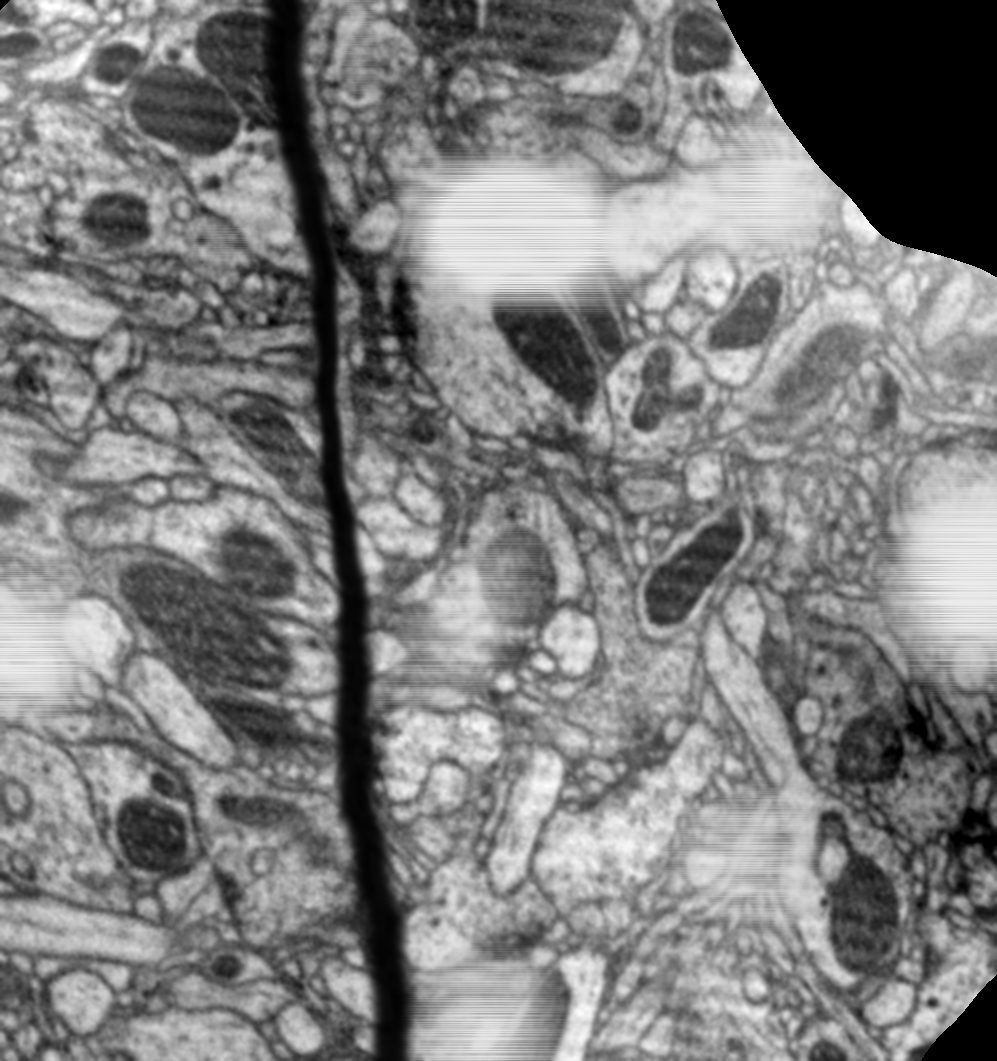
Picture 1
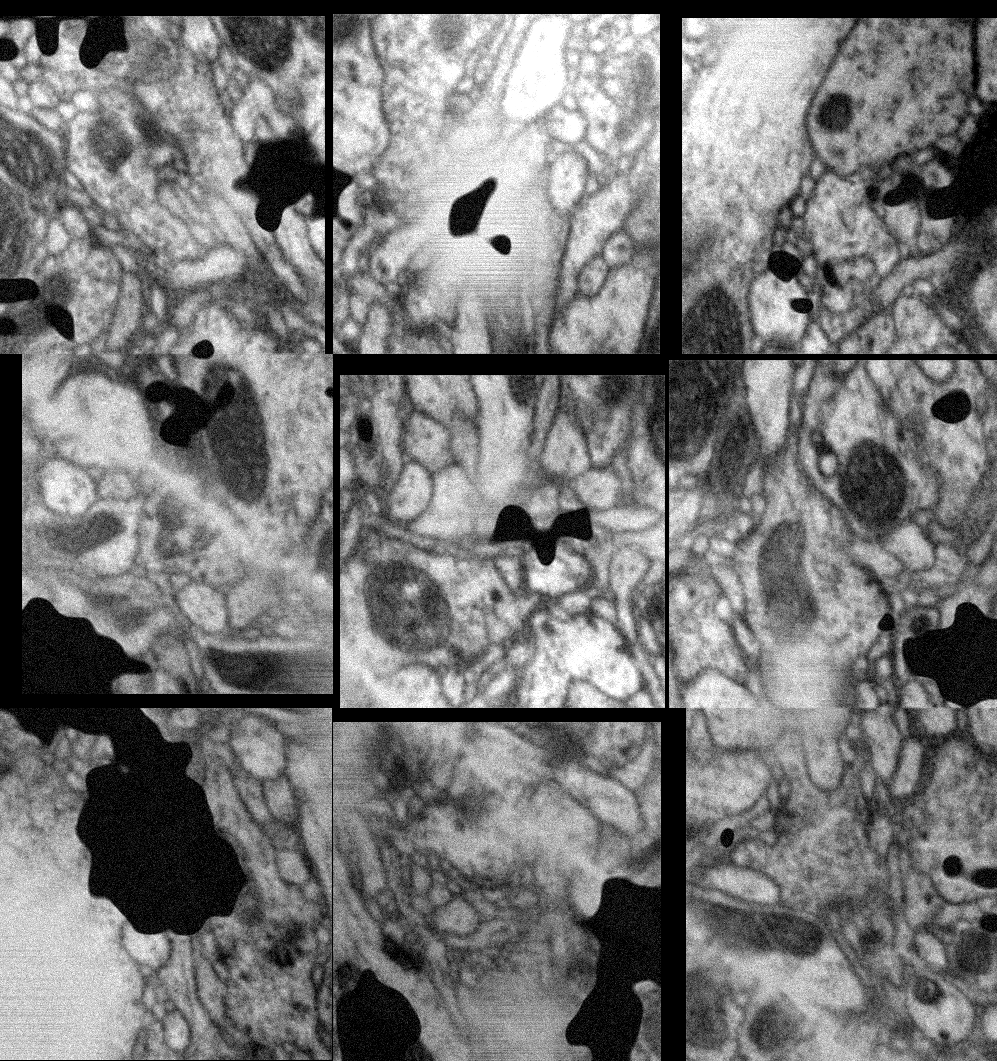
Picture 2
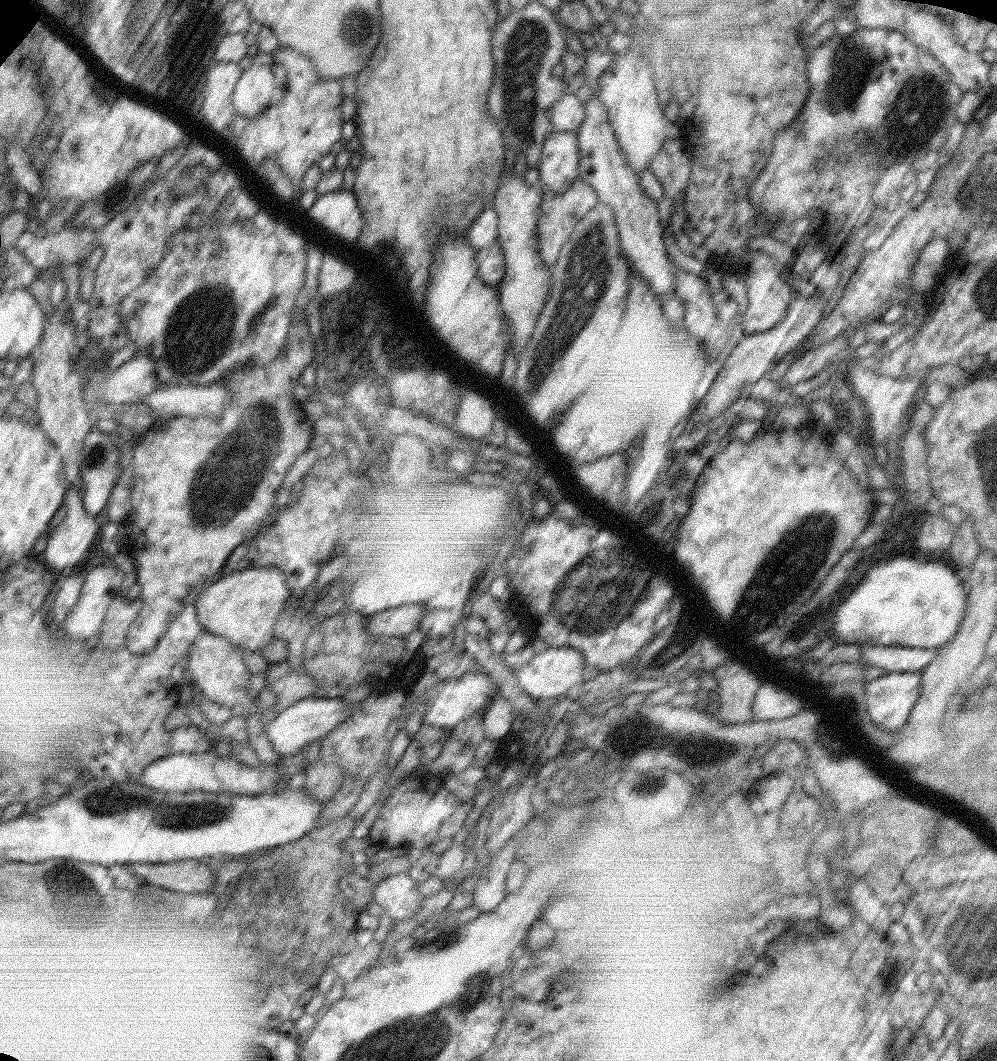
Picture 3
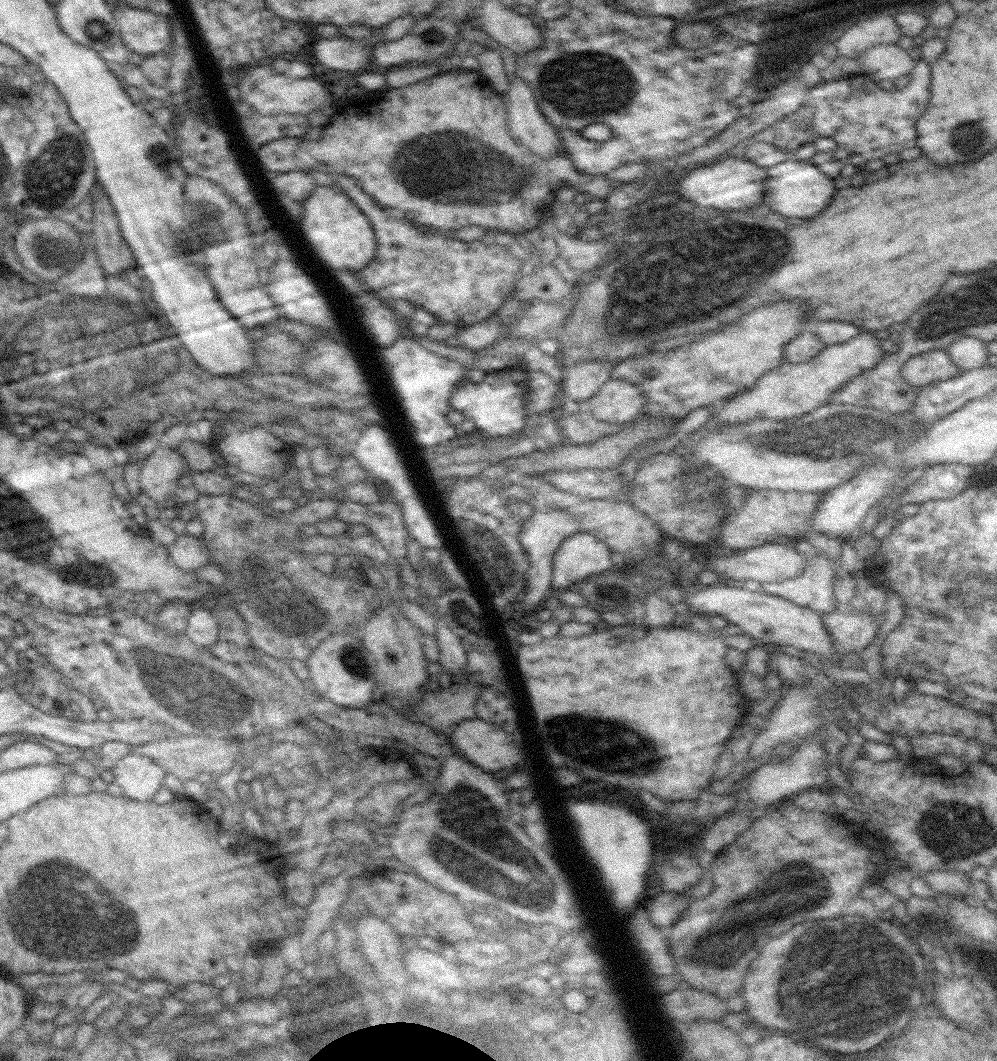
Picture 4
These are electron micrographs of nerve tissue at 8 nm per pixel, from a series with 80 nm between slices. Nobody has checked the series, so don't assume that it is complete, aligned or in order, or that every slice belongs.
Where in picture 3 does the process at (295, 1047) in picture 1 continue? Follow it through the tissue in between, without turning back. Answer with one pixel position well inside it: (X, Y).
(67, 544)

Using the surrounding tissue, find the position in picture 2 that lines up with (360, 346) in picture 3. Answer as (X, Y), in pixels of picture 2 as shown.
(718, 454)

